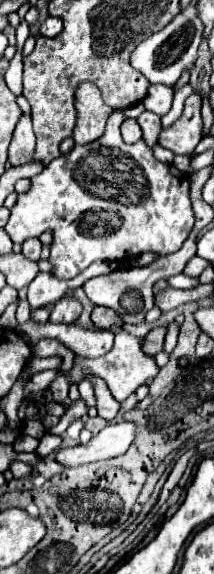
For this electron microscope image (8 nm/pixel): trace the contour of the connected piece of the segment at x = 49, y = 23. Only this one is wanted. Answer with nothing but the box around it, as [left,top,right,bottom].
[40,16,62,38]

